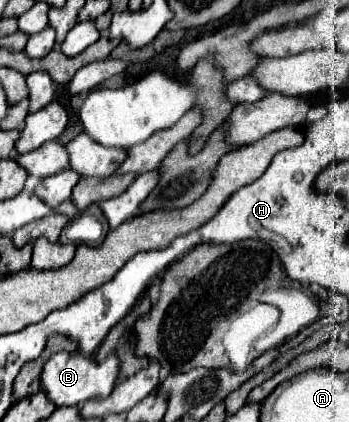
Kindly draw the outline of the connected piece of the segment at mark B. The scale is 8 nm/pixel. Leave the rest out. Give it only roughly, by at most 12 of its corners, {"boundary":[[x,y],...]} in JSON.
{"boundary":[[55,354],[41,390],[57,406],[107,398],[119,360]]}

